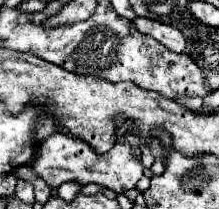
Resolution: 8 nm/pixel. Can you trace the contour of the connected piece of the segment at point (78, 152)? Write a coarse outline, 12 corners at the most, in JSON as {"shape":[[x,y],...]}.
{"shape":[[55,133],[33,171],[51,189],[75,181],[135,189],[143,165],[129,145],[97,155]]}

